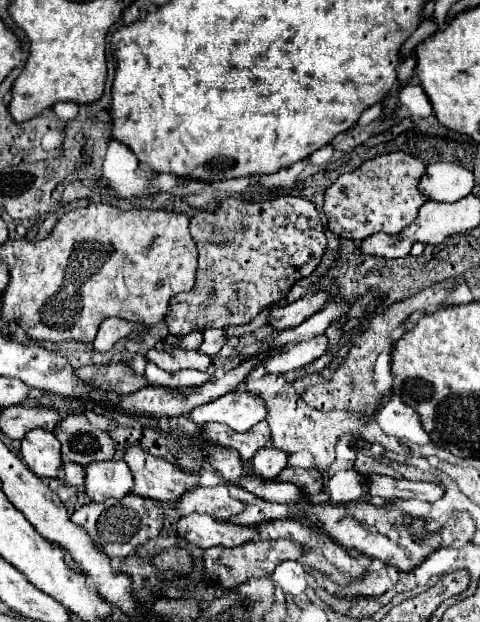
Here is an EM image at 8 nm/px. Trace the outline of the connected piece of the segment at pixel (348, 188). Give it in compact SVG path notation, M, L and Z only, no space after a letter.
M390 152L364 162L350 174L342 174L324 194L328 230L350 240L364 240L376 232L398 234L418 216L424 204L424 196L416 190L424 168L418 158L406 152Z

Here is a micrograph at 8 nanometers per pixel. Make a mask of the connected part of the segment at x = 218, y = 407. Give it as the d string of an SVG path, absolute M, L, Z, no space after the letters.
M248 392L224 394L212 402L206 402L202 406L194 408L188 416L196 424L220 422L220 424L230 426L236 432L246 432L256 422L264 420L266 406L260 398L256 398Z

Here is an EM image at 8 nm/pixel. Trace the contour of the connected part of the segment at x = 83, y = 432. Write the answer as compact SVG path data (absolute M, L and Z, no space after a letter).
M68 414L56 424L54 434L62 444L62 458L80 466L114 456L112 438L104 430L92 428L84 414Z

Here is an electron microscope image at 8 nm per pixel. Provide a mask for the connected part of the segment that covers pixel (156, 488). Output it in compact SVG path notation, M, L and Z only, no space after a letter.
M128 446L124 452L124 462L130 466L134 476L132 494L144 498L176 502L184 492L198 484L198 474L182 472L172 462L154 458L140 446Z

